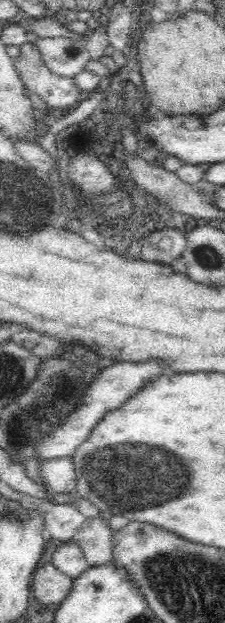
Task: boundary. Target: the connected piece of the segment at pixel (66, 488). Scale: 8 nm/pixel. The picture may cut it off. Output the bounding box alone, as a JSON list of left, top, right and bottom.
[39,456,77,495]

